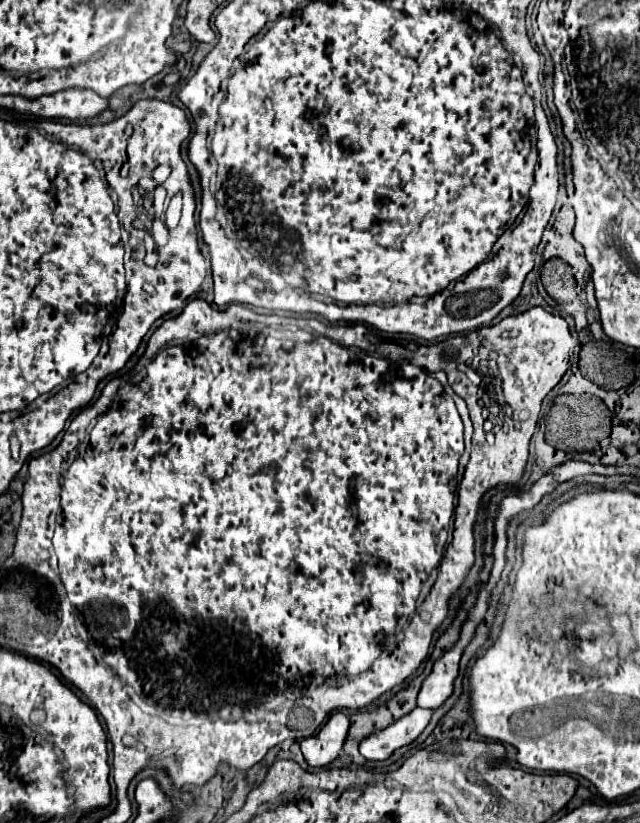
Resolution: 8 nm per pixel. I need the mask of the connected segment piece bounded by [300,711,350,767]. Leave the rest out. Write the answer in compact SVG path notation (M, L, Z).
M342 711L332 713L316 735L302 739L300 747L302 747L306 763L312 767L330 765L338 757L338 753L344 745L348 727L350 727L350 721Z

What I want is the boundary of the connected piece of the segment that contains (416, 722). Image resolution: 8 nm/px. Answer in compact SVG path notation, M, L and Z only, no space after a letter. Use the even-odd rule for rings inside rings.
M412 709L408 715L400 717L392 725L374 731L374 735L368 735L360 743L360 753L370 761L384 761L392 755L392 751L412 743L428 725L432 717L430 709Z

